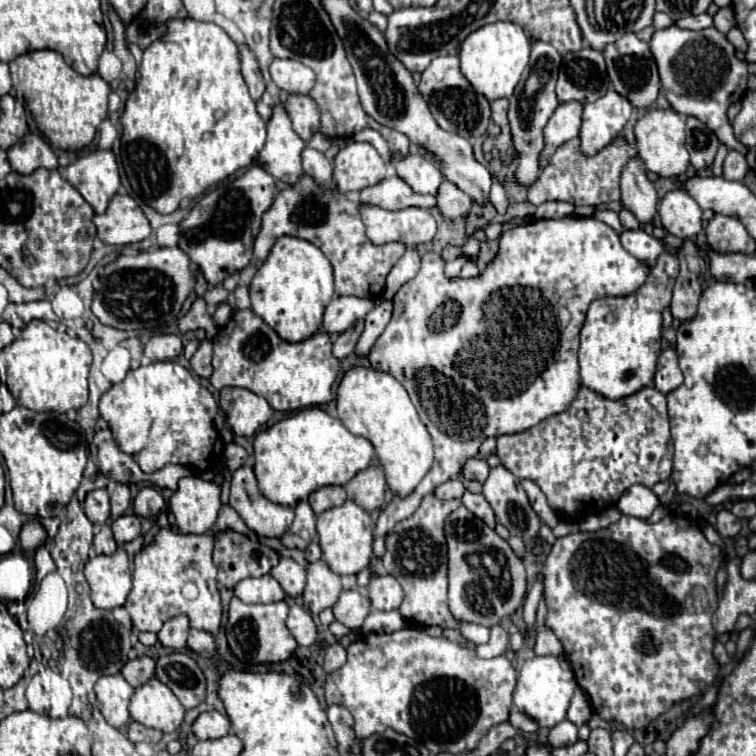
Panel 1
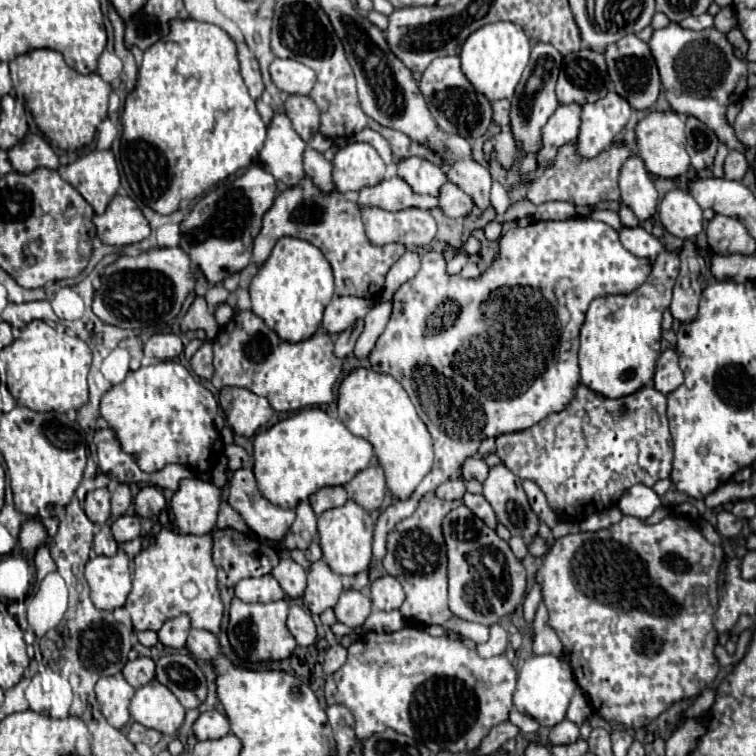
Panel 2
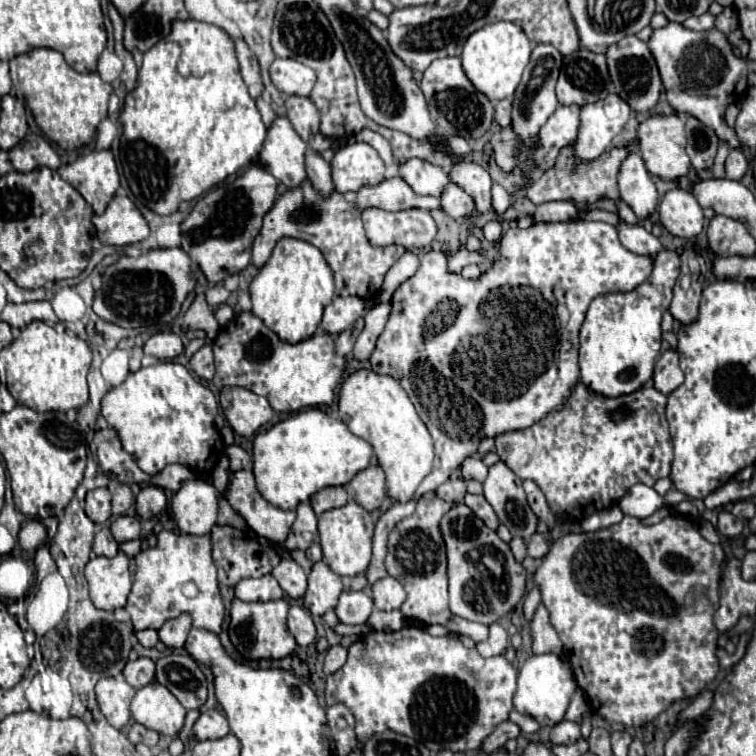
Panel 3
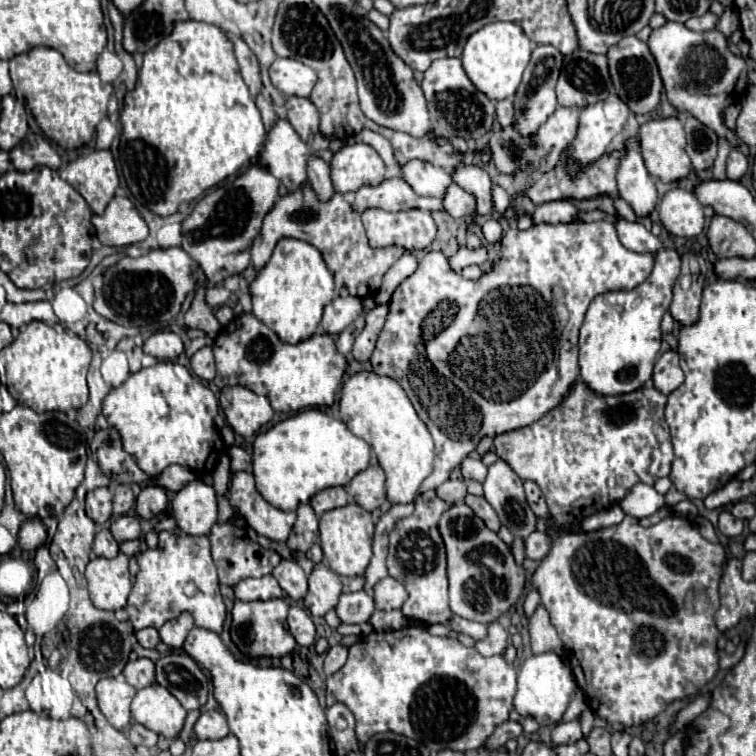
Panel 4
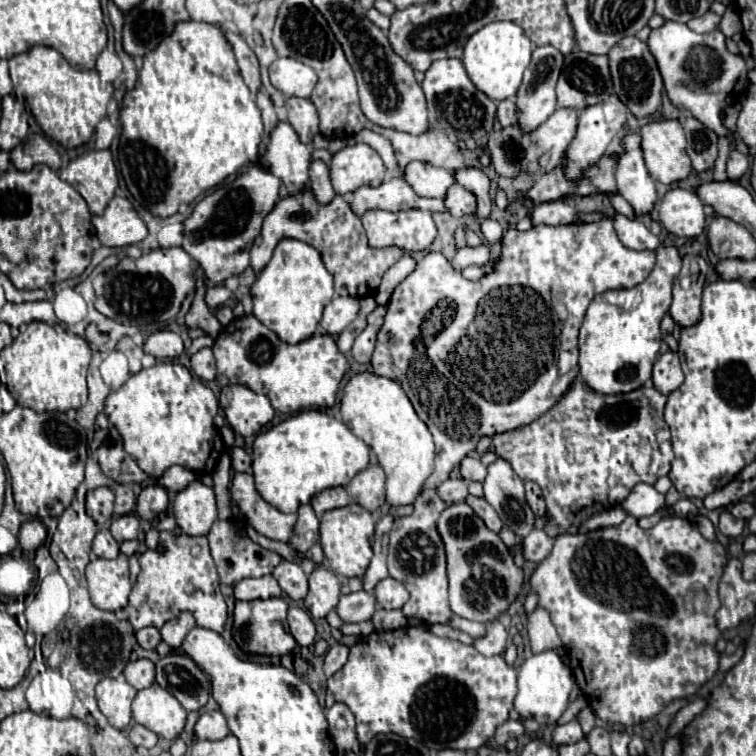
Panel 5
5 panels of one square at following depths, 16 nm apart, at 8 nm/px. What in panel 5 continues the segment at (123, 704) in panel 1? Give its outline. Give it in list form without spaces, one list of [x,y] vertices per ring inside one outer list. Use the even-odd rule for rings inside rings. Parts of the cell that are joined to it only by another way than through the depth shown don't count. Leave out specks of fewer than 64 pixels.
[[[106,678],[96,686],[96,700],[100,712],[118,730],[124,730],[130,724],[132,718],[130,706],[134,696],[136,690],[124,678]]]

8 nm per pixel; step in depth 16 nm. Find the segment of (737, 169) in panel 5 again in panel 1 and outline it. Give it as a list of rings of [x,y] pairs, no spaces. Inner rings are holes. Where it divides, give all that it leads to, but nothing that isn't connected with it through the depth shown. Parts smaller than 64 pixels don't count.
[[[730,150],[724,160],[724,178],[726,180],[742,180],[746,172],[748,172],[748,164],[746,164],[744,154]]]

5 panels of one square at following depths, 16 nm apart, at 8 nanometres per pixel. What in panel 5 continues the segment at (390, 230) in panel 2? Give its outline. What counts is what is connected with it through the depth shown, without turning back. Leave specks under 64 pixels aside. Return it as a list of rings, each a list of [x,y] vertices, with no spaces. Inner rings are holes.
[[[370,210],[362,216],[370,248],[396,246],[408,254],[428,250],[436,240],[436,224],[430,212]]]

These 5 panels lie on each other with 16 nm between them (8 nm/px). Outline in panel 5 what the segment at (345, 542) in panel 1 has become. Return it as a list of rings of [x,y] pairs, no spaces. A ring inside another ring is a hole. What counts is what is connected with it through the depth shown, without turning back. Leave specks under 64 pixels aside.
[[[350,504],[344,508],[330,510],[320,520],[320,544],[326,558],[324,562],[336,574],[342,574],[348,578],[362,578],[374,556],[372,540],[374,540],[374,518],[360,504]]]

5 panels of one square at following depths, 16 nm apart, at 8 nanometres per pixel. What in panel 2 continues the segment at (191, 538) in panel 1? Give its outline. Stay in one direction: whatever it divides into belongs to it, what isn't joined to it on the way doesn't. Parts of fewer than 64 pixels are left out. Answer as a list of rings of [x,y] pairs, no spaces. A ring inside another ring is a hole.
[[[220,502],[220,512],[218,512],[218,522],[216,522],[218,528],[224,528],[224,526],[230,526],[230,528],[236,528],[240,532],[246,532],[250,534],[246,522],[242,520],[242,516],[228,504],[228,502]],[[160,530],[156,534],[156,544],[144,548],[136,556],[136,574],[134,574],[132,592],[126,602],[126,610],[132,618],[132,624],[136,630],[160,630],[162,624],[170,618],[176,618],[180,614],[188,614],[192,618],[194,628],[202,628],[214,634],[220,634],[222,618],[224,618],[224,606],[216,582],[216,566],[212,562],[212,536],[192,536],[192,534],[176,534],[172,530]],[[188,588],[194,588],[192,594],[188,594]]]

